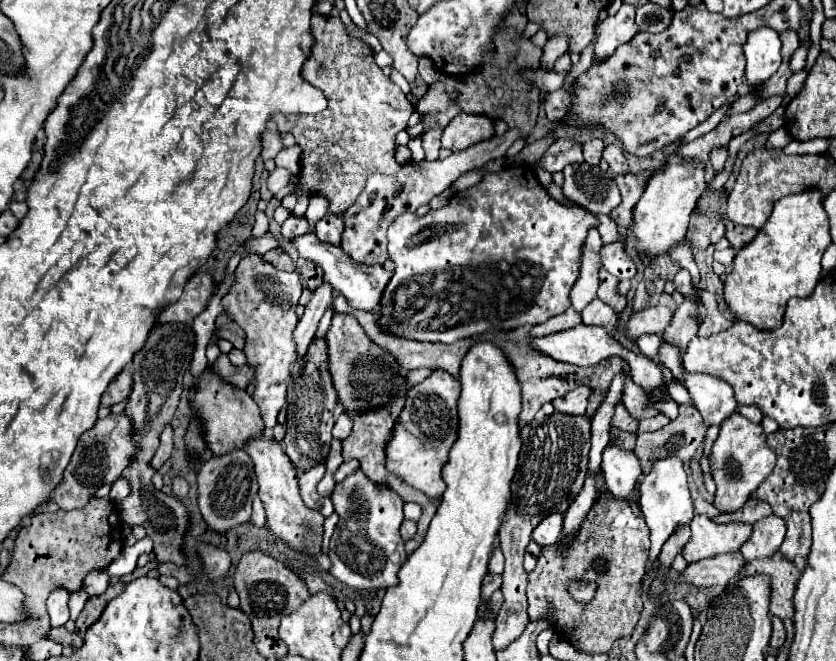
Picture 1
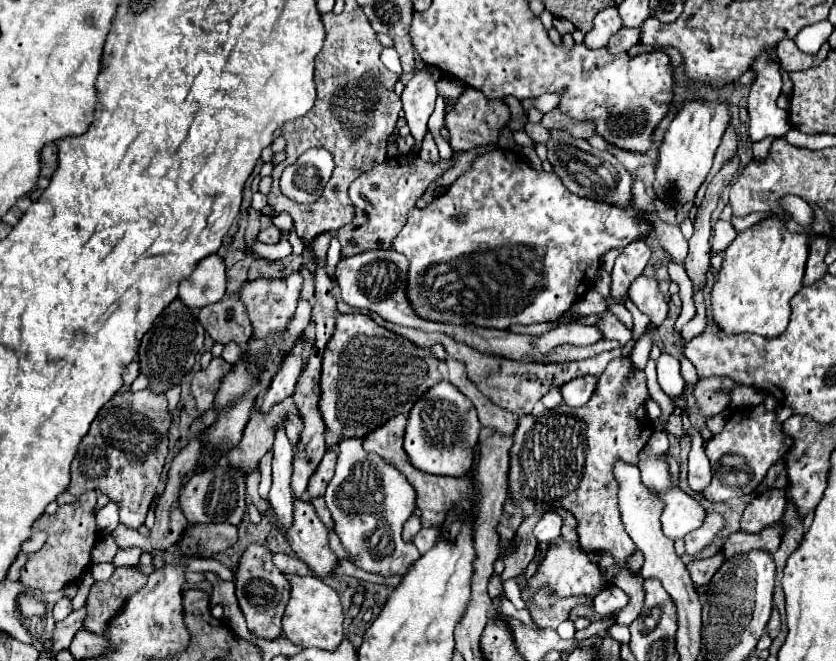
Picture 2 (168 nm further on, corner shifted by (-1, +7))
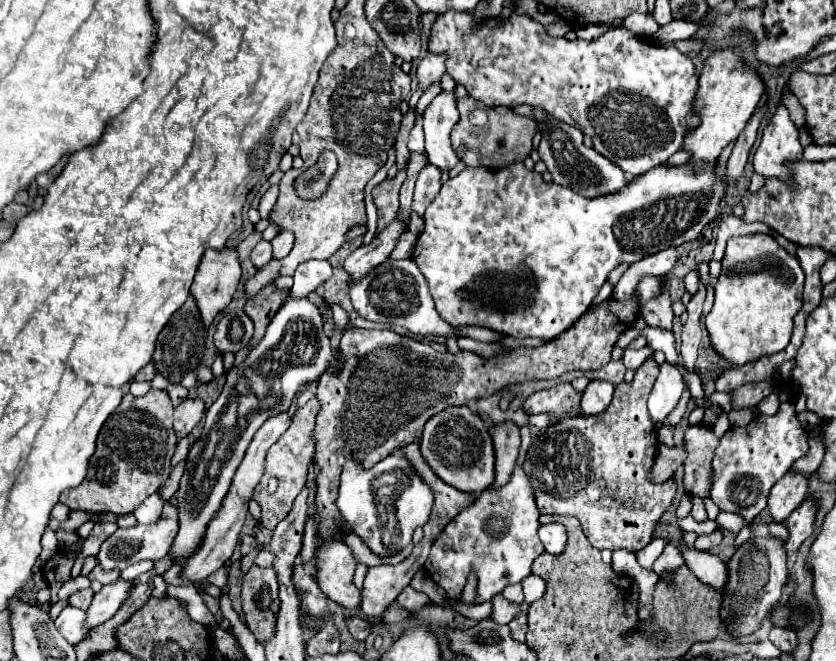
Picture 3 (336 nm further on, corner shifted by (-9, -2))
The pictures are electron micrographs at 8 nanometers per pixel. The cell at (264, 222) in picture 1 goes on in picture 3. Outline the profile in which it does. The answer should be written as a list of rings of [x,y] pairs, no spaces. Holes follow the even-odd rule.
[[[283,230],[271,241],[273,249],[273,258],[282,259],[286,257],[293,248],[294,235],[291,232]]]

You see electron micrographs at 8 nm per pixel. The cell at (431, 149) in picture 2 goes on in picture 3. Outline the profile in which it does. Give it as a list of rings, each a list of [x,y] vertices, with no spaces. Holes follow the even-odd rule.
[[[424,166],[420,170],[420,176],[414,188],[414,204],[412,204],[412,212],[416,212],[418,216],[424,216],[426,208],[440,192],[440,176],[442,174],[440,170],[436,170],[436,166]]]

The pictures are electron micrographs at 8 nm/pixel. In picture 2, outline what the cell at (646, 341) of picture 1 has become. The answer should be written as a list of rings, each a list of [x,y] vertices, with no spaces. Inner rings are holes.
[[[640,275],[632,285],[630,285],[630,299],[632,303],[650,317],[654,325],[662,325],[668,313],[668,303],[658,291],[658,283],[654,279],[648,279]]]

